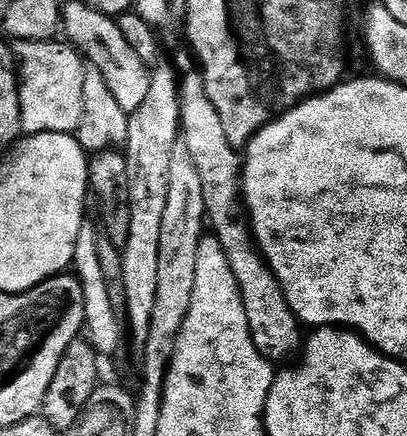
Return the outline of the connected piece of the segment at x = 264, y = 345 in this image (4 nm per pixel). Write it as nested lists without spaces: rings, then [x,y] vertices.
[[[201,73],[181,75],[178,99],[182,102],[180,138],[188,152],[192,152],[192,160],[196,163],[200,188],[204,188],[206,217],[209,225],[214,225],[213,237],[218,239],[222,249],[226,251],[226,259],[236,276],[252,340],[271,364],[285,363],[299,353],[304,334],[293,308],[284,296],[282,285],[278,283],[270,263],[262,257],[262,251],[258,249],[258,243],[254,241],[254,232],[246,219],[248,211],[242,197],[243,159],[235,146],[228,144],[224,124],[221,123],[216,108],[212,108],[212,100],[208,100],[206,79]]]

